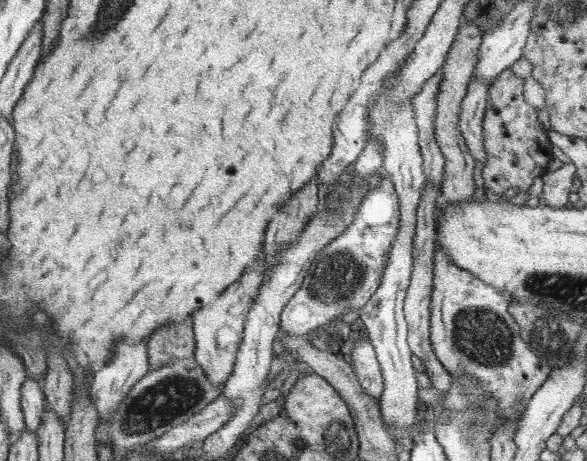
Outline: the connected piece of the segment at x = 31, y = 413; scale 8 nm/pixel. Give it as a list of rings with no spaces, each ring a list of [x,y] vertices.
[[[26,378],[21,384],[20,394],[24,427],[33,434],[41,424],[41,416],[43,416],[44,411],[44,394],[39,384],[29,378]]]

